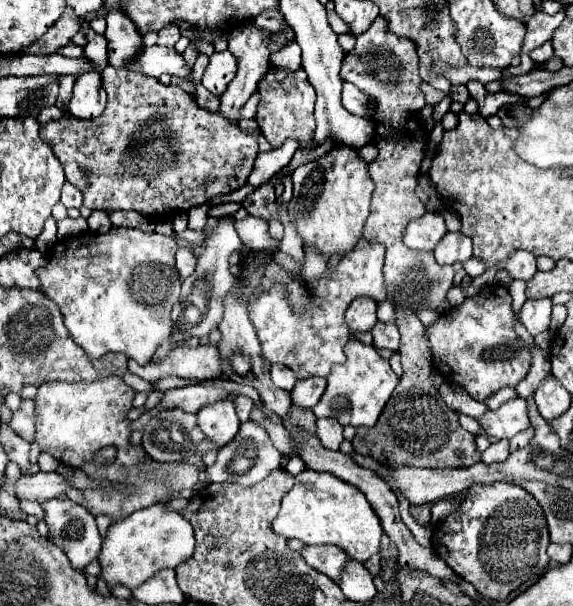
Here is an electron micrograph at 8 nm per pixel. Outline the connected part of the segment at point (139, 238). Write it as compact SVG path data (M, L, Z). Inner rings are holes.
M112 227L108 233L84 233L66 243L52 247L48 263L36 271L42 291L56 301L64 315L74 341L86 351L90 359L100 359L106 353L124 353L136 363L148 363L158 345L172 333L170 311L178 303L180 275L174 265L176 239L160 233L144 233L140 229Z

